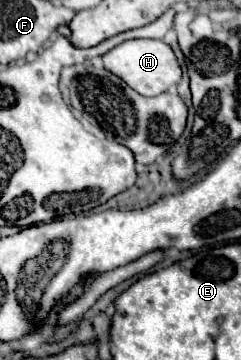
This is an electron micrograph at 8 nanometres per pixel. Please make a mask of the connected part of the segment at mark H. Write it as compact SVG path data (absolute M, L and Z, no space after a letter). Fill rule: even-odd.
M130 39L130 41L124 41L118 47L104 53L102 63L110 73L118 75L134 91L138 91L140 95L146 95L146 97L160 95L160 93L172 89L182 79L182 71L180 71L180 65L176 61L174 51L164 41L158 41L158 39Z

